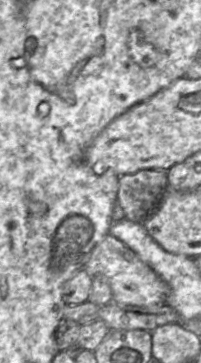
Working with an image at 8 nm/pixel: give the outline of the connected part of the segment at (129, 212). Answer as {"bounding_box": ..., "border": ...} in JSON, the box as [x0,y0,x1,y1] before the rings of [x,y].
{"bounding_box":[117,169,167,223],"border":[[[143,169],[133,174],[120,176],[117,202],[123,209],[124,218],[135,223],[142,223],[159,206],[167,186],[165,170]]]}

